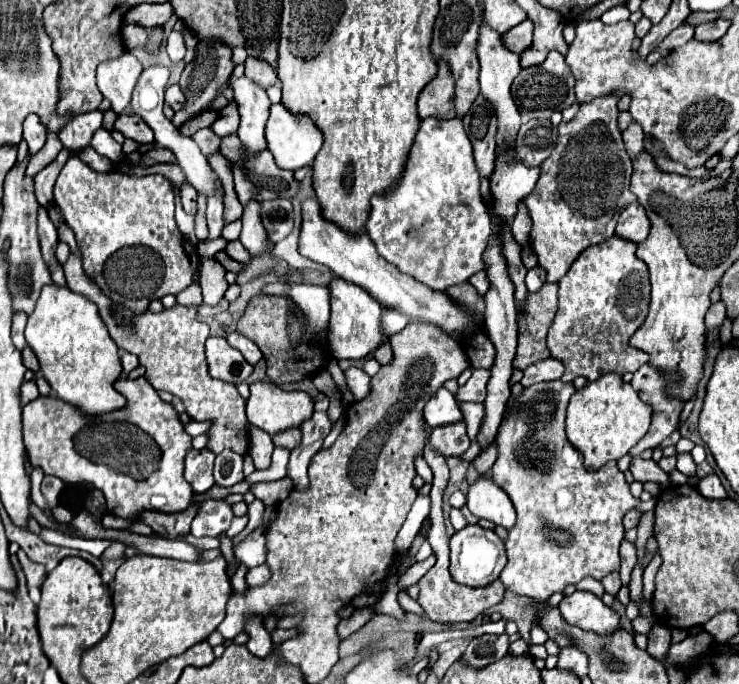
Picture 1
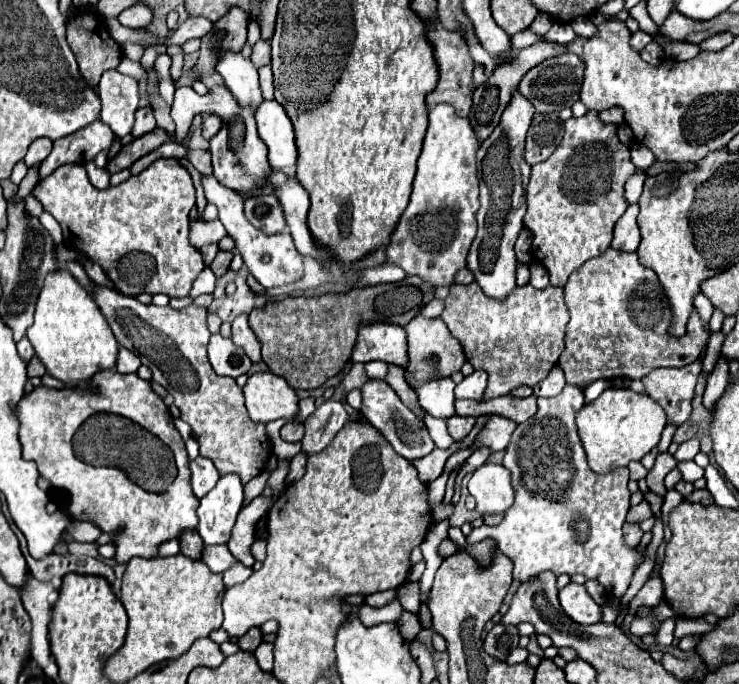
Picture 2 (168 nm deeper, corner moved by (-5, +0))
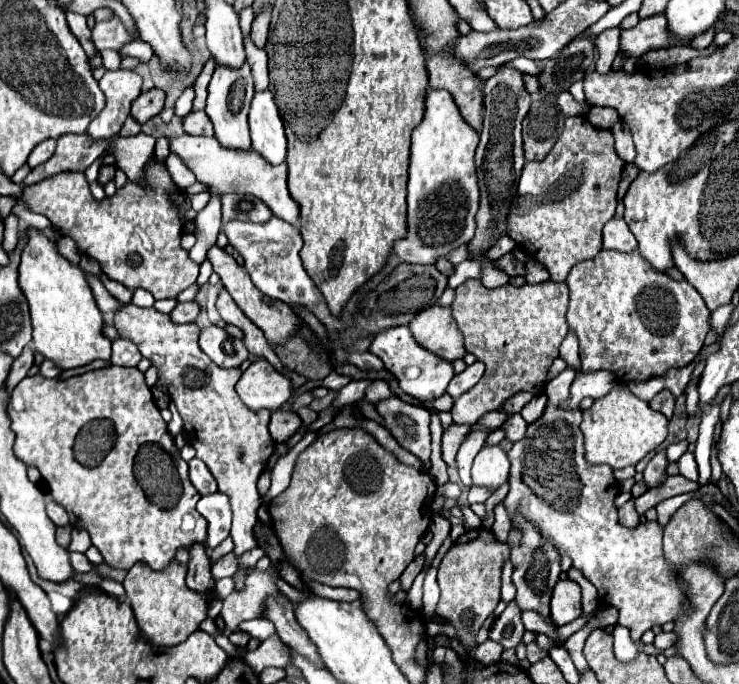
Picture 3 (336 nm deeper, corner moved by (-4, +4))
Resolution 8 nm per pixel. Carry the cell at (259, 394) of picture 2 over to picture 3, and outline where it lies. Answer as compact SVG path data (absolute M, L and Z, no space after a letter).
M266 359L254 361L236 383L236 391L246 407L258 409L280 409L292 395L292 383L286 375L278 373Z

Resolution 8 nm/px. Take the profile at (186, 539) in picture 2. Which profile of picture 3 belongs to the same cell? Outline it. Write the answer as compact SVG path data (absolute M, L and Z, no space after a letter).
M194 545L194 549L190 549L186 587L192 591L198 591L198 593L212 593L214 591L214 579L210 573L210 559L208 559L202 545Z

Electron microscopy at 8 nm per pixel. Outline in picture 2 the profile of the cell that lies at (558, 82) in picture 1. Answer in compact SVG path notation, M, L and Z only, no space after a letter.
M567 51L559 57L551 57L547 61L539 63L537 67L529 69L529 73L519 83L519 93L527 101L531 101L531 105L535 107L537 113L555 113L565 107L573 107L579 101L583 69L585 69L585 65L583 65L581 57Z

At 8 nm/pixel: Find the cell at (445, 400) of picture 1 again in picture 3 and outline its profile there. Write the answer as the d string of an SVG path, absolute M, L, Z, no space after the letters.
M392 327L392 329L380 331L374 337L372 345L370 345L370 353L378 355L382 359L382 363L384 363L384 367L398 379L400 387L408 395L412 395L414 399L420 399L420 401L436 399L442 393L446 393L446 387L454 377L452 363L444 361L442 357L438 357L432 351L418 345L418 341L412 337L408 327Z

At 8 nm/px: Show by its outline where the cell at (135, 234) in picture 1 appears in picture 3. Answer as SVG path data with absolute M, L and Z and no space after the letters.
M156 159L150 161L150 173L146 173L146 177L150 177L150 189L142 189L140 185L134 185L128 181L122 189L118 189L114 197L96 201L82 173L60 173L58 177L40 181L38 185L24 187L24 203L30 211L46 215L52 221L52 225L58 231L62 231L62 235L72 237L82 253L94 257L100 263L102 273L108 279L118 281L132 291L142 287L150 291L154 299L174 299L180 291L194 285L198 277L198 265L192 263L188 257L188 251L180 247L182 225L180 225L178 213L174 213L174 205L170 205L170 189L178 191L178 187L172 183L170 173L166 171L166 165L158 163Z

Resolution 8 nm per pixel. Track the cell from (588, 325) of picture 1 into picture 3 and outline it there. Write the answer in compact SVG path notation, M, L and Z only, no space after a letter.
M602 249L596 257L574 265L566 279L566 285L570 287L570 307L566 317L568 325L580 339L582 373L600 369L612 371L618 383L624 385L630 381L648 381L654 377L664 377L672 367L690 365L704 345L710 313L700 293L686 281L674 281L666 273L654 271L648 261L642 261L642 255L638 251L618 253Z

